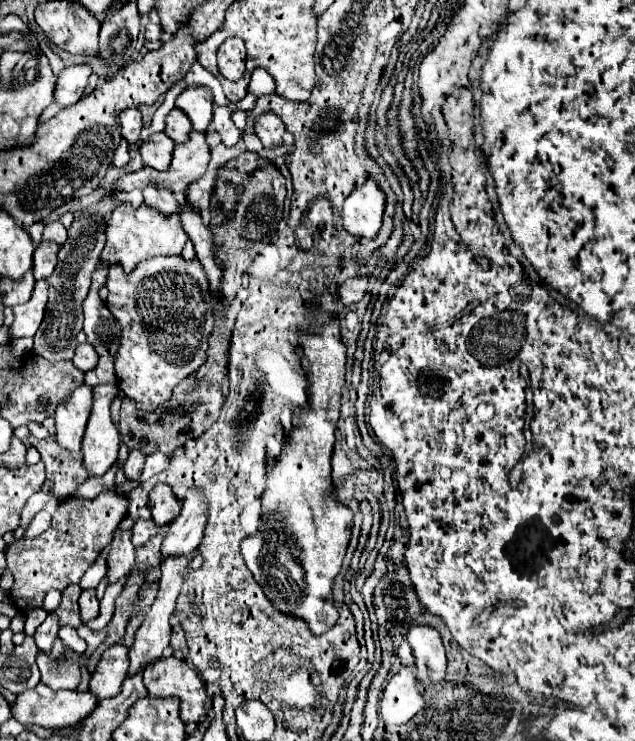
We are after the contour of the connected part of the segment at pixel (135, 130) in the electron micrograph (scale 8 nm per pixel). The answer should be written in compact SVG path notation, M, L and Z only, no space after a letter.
M127 108L125 112L121 112L119 122L121 122L121 134L123 134L123 138L127 138L129 142L137 142L139 134L143 130L141 112L137 108Z

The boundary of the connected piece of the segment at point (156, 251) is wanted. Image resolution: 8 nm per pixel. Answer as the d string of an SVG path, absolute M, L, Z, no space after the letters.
M121 204L113 212L111 220L105 226L105 236L107 236L107 244L101 252L101 264L105 264L107 268L121 264L125 274L133 272L133 268L141 260L155 258L155 256L179 256L185 248L185 242L189 240L177 216L165 218L163 214L159 214L149 206L141 206L135 210L131 204Z

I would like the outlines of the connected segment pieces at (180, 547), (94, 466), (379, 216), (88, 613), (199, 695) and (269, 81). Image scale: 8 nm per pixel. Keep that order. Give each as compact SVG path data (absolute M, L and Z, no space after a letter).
M189 488L181 514L173 520L173 524L169 524L169 532L165 534L161 546L163 556L189 554L201 544L205 536L207 508L209 504L205 504L205 492L201 492L201 488Z
M101 384L101 386L95 386L93 392L95 392L93 412L91 412L91 418L83 436L83 464L91 476L103 476L117 462L117 456L119 456L119 432L109 416L109 406L119 394L119 388L117 384Z
M363 182L343 204L343 228L357 238L375 238L383 224L385 204L385 192L377 182Z
M83 590L79 597L79 609L83 623L87 620L95 620L99 616L99 600L95 596L95 590Z
M175 656L159 658L159 660L151 662L151 664L147 664L147 668L143 670L143 682L145 682L145 688L149 690L151 696L157 696L157 698L177 696L181 700L181 720L185 724L201 722L207 716L207 712L211 710L211 706L213 706L213 698L207 694L205 682L201 680L199 672L195 668L187 666L185 660L177 660Z
M257 68L251 74L251 84L249 84L249 92L255 96L265 96L265 94L277 94L275 90L275 80L271 78L271 74L263 68Z

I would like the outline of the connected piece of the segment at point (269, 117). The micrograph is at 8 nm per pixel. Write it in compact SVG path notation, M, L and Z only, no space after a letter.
M263 114L257 118L255 134L261 138L265 148L277 148L283 144L283 134L287 132L285 124L275 114Z

